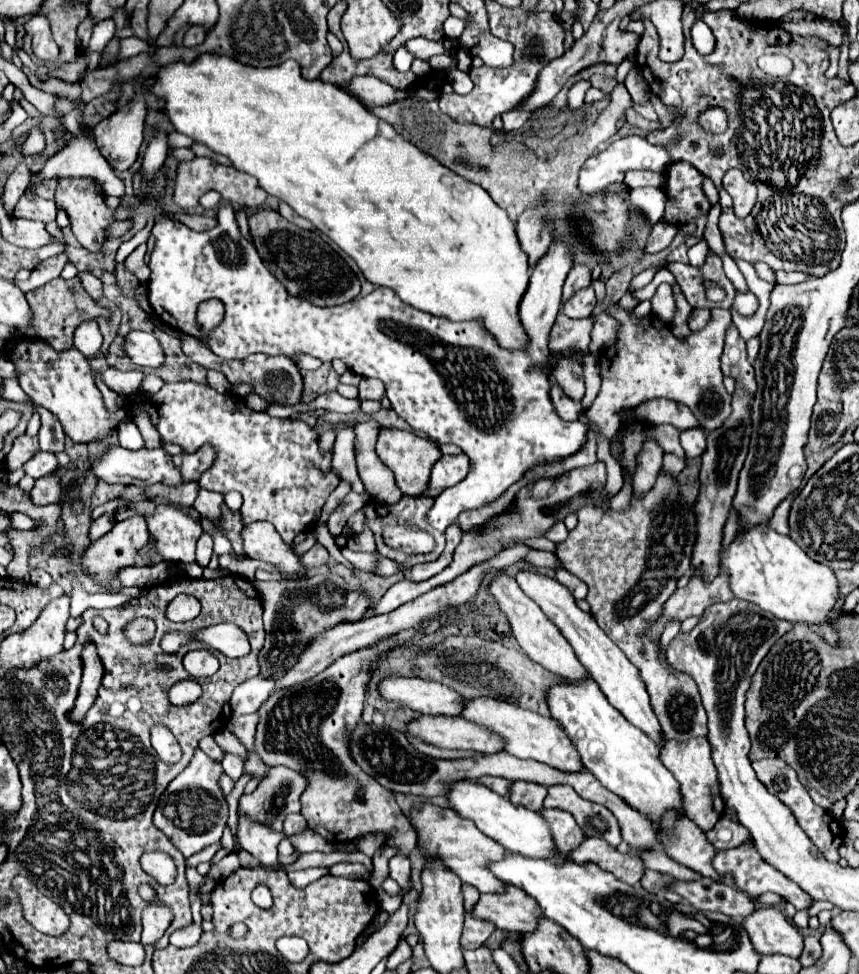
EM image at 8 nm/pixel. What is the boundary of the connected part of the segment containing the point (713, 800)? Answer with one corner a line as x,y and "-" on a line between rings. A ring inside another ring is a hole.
695,738
685,742
669,740
659,750
659,760
665,764
665,768
675,776
675,780
681,784
681,796
683,796
683,812
689,820
693,820
703,832
711,830
719,816
725,812
725,804
719,796
719,784
715,784
715,766
711,760
711,748
707,738

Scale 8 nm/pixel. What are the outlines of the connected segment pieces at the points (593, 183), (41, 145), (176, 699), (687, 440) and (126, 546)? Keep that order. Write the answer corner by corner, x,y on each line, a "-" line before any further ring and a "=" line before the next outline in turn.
625,136
617,142
613,142
607,150
599,152
595,158
587,160
587,166
583,166
583,170
579,174
579,188
585,196
595,196
595,194
603,192
609,184
623,182
625,172
629,172
629,170
663,172
667,164
671,164
671,158
667,156
667,150
663,146
653,146
641,136
=
37,125
30,132
22,147
23,156
39,154
44,150
46,145
45,137
40,127
41,125
=
181,680
169,692
169,700
173,704
189,704
199,696
201,696
201,688
199,688
199,684
195,680
=
689,428
681,432
681,446
687,458
695,458
703,454
705,448
705,430
703,428
=
131,516
119,524
113,526
111,532
107,532
103,538
95,540
89,544
89,548
83,554
83,568
95,576
95,580
101,586
109,586
111,582
115,582
115,574
119,568
123,566
131,566
135,564
135,556
139,552
139,548
143,548
149,540
149,528
147,528
147,520
143,516

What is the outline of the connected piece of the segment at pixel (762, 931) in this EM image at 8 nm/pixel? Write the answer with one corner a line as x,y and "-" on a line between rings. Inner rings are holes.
757,908
743,918
741,924
759,954
785,954
799,958
803,936
779,908

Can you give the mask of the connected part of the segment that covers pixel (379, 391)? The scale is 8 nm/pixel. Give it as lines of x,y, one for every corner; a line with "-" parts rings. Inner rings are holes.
363,378
359,384
359,400
381,400
385,396
385,386
381,380

